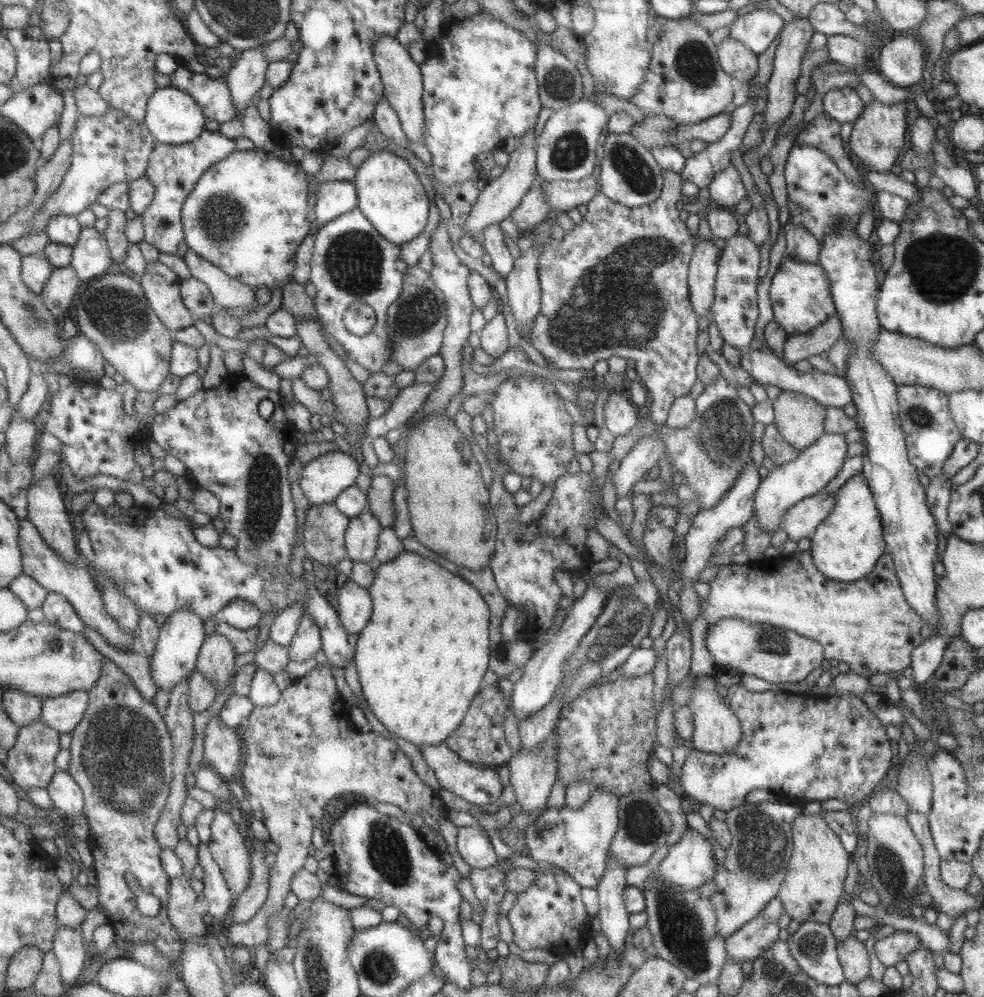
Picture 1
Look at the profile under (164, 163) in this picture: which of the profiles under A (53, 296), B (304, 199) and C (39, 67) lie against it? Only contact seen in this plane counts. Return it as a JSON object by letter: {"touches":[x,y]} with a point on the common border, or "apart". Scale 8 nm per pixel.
{"A":"apart","B":{"touches":[190,191]},"C":"apart"}

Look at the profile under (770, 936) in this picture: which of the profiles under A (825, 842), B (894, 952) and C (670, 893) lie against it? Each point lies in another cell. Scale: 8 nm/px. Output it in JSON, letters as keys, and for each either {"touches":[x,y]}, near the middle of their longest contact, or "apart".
{"A":{"touches":[780,902]},"B":"apart","C":{"touches":[724,948]}}

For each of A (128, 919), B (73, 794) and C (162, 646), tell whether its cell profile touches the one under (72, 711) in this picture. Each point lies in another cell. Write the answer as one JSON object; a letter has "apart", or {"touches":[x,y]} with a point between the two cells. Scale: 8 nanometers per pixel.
{"A":{"touches":[85,713]},"B":"apart","C":"apart"}

